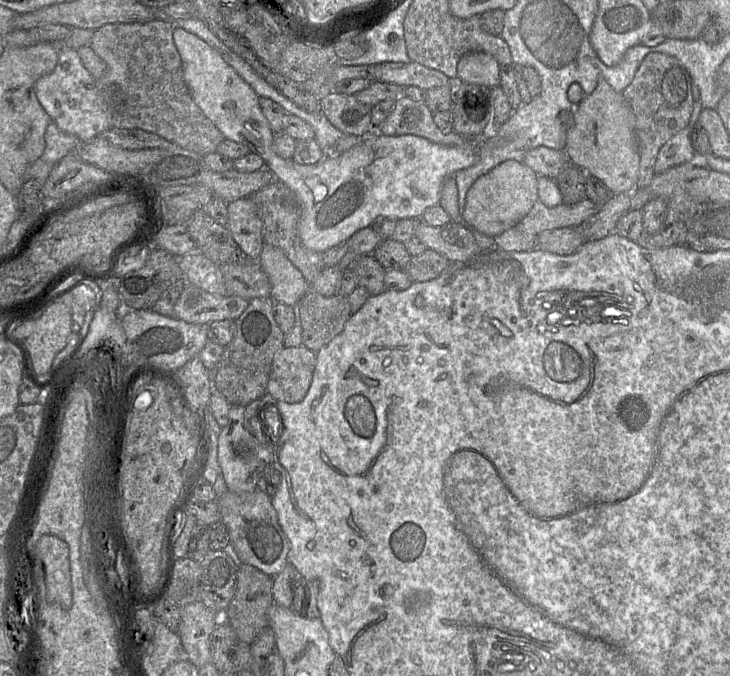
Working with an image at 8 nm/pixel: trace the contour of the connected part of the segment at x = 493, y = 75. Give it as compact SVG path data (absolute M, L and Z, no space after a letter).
M480 51L464 54L457 64L457 75L464 83L484 85L489 88L500 85L500 64L490 54Z

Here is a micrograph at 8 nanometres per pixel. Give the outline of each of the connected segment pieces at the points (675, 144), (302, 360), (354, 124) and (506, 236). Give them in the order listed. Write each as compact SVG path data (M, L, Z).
M701 101L694 102L694 107L687 126L660 148L654 166L654 175L697 159L696 150L691 142L691 132L703 110Z
M303 345L283 347L274 355L267 393L278 401L301 402L312 382L316 353Z
M331 91L320 99L320 111L345 135L364 137L372 130L371 106L362 104L355 95Z
M587 197L575 204L544 205L539 199L516 225L494 237L495 248L505 251L534 249L537 236L547 230L576 227L597 213L601 204Z

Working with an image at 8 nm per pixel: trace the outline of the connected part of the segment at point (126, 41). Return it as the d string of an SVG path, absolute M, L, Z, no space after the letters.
M153 19L147 22L134 23L112 23L101 26L94 30L89 47L100 57L106 64L107 69L102 77L96 79L96 85L103 97L106 105L107 114L112 127L123 129L142 129L148 132L155 133L162 138L173 142L184 149L190 150L202 156L215 152L218 145L225 139L222 132L215 124L203 113L203 111L194 102L188 87L183 78L183 67L181 57L173 41L174 23L168 19Z

